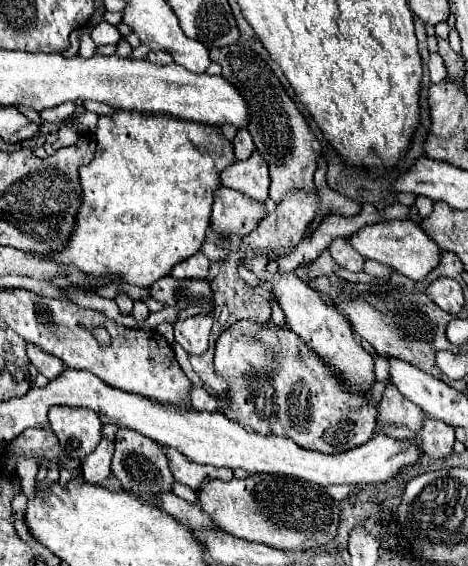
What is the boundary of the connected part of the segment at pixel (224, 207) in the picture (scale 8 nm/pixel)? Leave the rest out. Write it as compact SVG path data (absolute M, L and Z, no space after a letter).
M220 187L214 197L210 229L222 237L246 237L266 215L264 203L254 201L236 189Z

